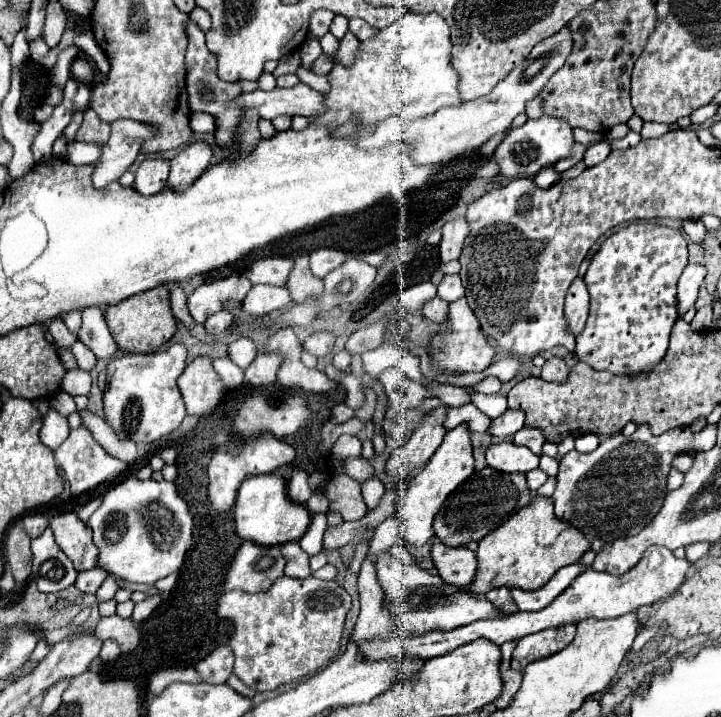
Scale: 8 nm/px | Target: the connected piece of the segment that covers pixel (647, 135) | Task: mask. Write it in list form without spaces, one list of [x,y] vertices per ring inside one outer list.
[[[644,123],[640,135],[642,135],[642,139],[656,139],[662,133],[668,133],[668,131],[670,131],[670,125],[664,125],[664,123]]]

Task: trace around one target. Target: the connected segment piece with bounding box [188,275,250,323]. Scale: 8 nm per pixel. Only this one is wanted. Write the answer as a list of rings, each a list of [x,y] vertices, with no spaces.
[[[230,275],[212,283],[200,285],[188,299],[190,315],[196,323],[204,323],[210,315],[226,309],[228,303],[240,305],[250,291],[250,281],[244,275]]]

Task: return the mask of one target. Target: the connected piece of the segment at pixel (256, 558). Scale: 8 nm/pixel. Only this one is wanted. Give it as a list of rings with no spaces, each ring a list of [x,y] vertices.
[[[244,541],[232,555],[222,591],[266,591],[278,577],[282,577],[282,569],[284,559],[280,547],[264,547]]]

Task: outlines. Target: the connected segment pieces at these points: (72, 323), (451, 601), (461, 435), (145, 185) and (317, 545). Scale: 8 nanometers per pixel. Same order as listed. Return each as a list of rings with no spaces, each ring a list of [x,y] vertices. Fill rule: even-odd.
[[[72,311],[72,313],[64,313],[60,315],[66,323],[66,327],[70,329],[70,333],[74,333],[74,337],[78,337],[80,333],[80,325],[82,325],[82,319],[80,319],[80,311]]]
[[[380,553],[376,557],[376,567],[378,567],[378,583],[384,591],[384,605],[388,605],[392,617],[396,619],[394,635],[422,637],[432,631],[448,633],[458,627],[470,625],[474,621],[492,619],[492,617],[502,615],[502,611],[498,611],[484,597],[476,599],[474,593],[460,589],[456,585],[448,585],[442,581],[442,577],[418,565],[402,565],[394,561],[388,553]]]
[[[462,423],[446,433],[442,445],[436,449],[432,459],[422,467],[422,471],[418,471],[410,479],[406,495],[398,501],[398,509],[394,515],[402,521],[402,535],[404,535],[406,543],[422,547],[424,543],[428,543],[434,537],[434,533],[432,533],[434,513],[438,513],[438,509],[444,503],[444,499],[448,497],[448,493],[452,493],[472,473],[474,473],[472,439],[470,439],[468,423]]]
[[[146,159],[146,161],[142,161],[138,171],[136,171],[136,183],[134,183],[136,191],[140,191],[142,195],[158,193],[158,189],[166,187],[168,169],[170,169],[168,159]]]
[[[320,515],[320,517],[312,517],[312,523],[308,527],[308,531],[304,533],[304,537],[298,541],[308,555],[318,555],[322,551],[322,537],[324,537],[324,517],[326,515]]]

